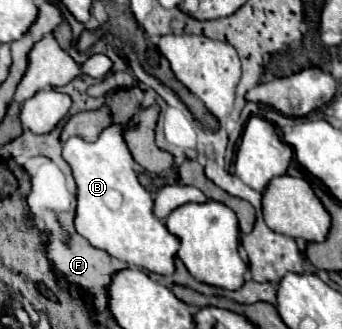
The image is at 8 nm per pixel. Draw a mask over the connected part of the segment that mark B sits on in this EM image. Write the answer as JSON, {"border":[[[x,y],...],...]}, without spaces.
{"border":[[[112,125],[100,133],[96,141],[84,141],[80,137],[70,137],[64,143],[62,157],[70,165],[74,179],[76,179],[76,217],[74,217],[74,227],[76,231],[88,239],[88,243],[96,249],[102,249],[128,265],[136,265],[144,271],[152,271],[158,275],[170,275],[174,273],[174,255],[178,251],[178,239],[166,229],[166,225],[154,217],[152,213],[152,197],[150,193],[138,183],[138,177],[134,173],[134,159],[122,139],[122,129],[120,125]]]}

